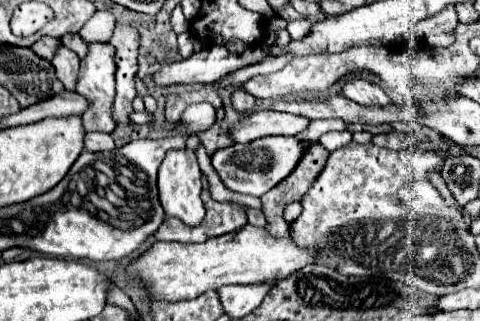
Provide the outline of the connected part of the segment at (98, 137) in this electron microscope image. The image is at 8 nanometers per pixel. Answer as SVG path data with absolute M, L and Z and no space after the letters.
M89 132L85 136L85 150L87 152L105 152L105 150L113 150L113 138L111 134L97 134L97 132Z

